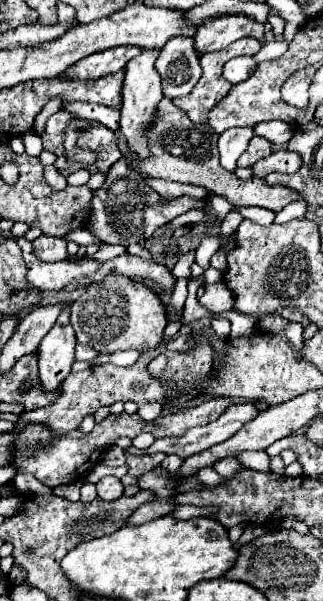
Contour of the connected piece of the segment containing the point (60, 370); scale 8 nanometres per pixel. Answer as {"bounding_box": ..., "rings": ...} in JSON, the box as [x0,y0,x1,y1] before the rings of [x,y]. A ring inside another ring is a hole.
{"bounding_box":[37,311,75,391],"rings":[[[63,311],[53,329],[43,337],[37,349],[39,379],[45,391],[53,391],[69,375],[75,361],[75,331],[69,321],[69,311]]]}

